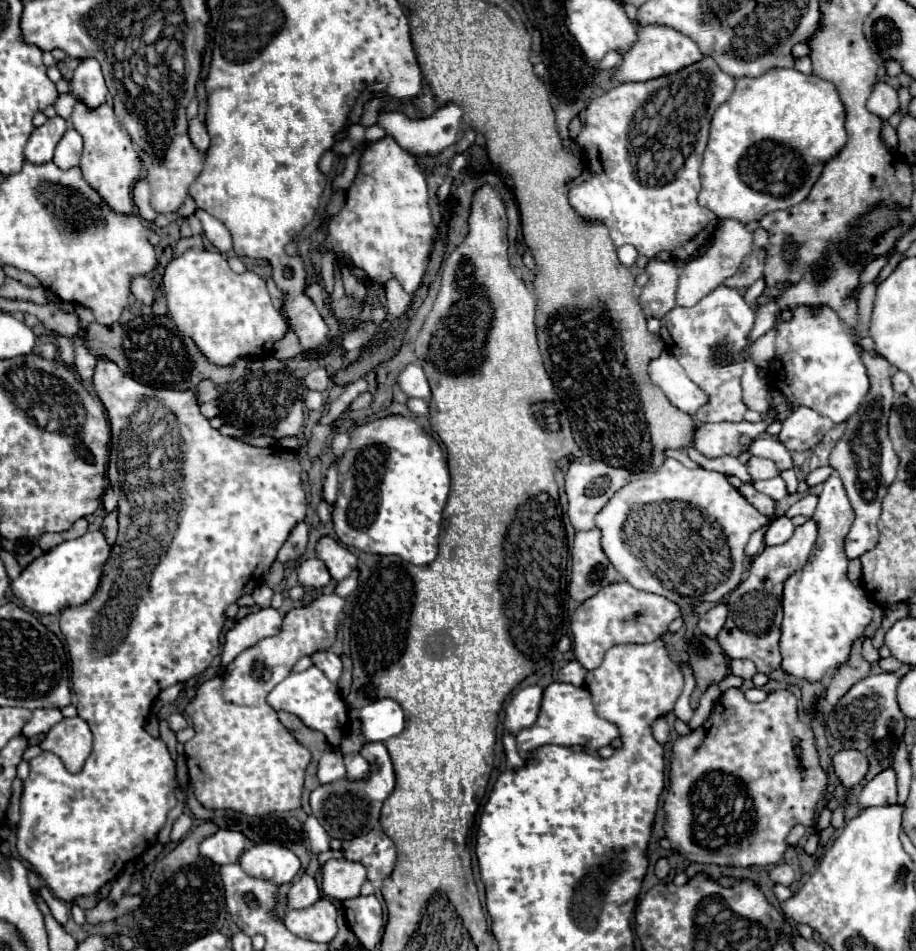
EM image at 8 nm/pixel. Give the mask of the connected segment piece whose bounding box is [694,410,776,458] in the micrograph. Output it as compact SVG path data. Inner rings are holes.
M768 410L762 414L762 420L756 424L748 422L720 422L720 424L702 424L696 422L694 448L710 458L734 456L738 458L752 440L766 432L766 428L776 422L776 412Z

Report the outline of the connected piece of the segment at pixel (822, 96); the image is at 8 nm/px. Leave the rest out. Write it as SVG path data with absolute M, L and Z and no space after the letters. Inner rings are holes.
M772 68L760 78L740 78L736 80L732 96L724 104L720 104L712 116L710 140L704 150L704 160L700 168L702 190L698 202L722 220L734 218L744 224L760 220L770 212L800 204L820 176L826 158L836 156L842 150L844 142L844 106L836 88L828 80L822 80L814 74L806 76L794 68ZM766 142L768 148L764 152L770 156L748 156L748 150L754 150ZM758 160L762 162L762 168L752 166Z

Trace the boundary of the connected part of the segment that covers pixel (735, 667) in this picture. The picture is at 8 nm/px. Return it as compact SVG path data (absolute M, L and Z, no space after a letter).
M732 660L730 662L730 672L734 676L750 680L756 674L756 666L754 666L754 662L748 662L748 660Z

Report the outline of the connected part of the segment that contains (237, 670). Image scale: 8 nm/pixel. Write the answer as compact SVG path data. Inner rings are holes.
M336 594L300 604L286 614L280 634L244 650L222 678L212 678L198 688L196 698L186 708L186 718L190 718L196 736L184 744L184 750L190 784L204 808L228 808L248 816L300 808L310 752L278 720L278 712L266 702L266 696L278 680L290 674L298 658L334 644L342 606L344 598Z

